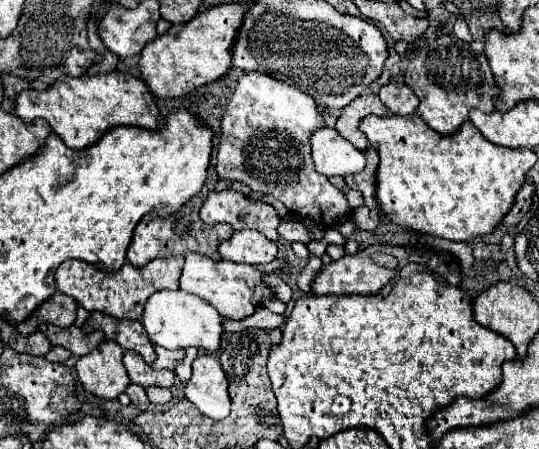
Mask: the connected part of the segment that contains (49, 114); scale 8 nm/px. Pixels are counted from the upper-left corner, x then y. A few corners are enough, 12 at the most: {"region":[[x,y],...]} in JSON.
{"region":[[122,72],[24,90],[16,114],[48,120],[72,150],[116,126],[158,130],[148,86]]}

